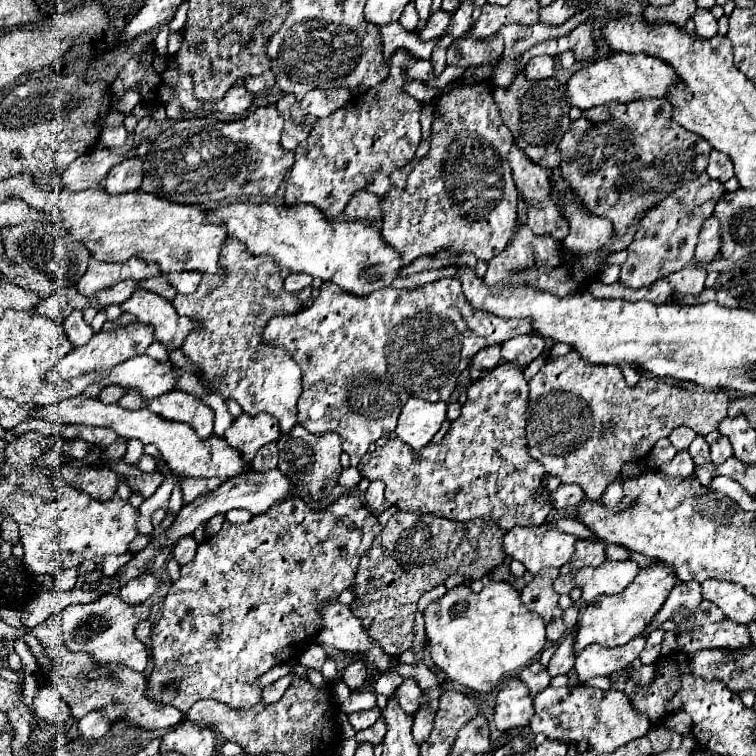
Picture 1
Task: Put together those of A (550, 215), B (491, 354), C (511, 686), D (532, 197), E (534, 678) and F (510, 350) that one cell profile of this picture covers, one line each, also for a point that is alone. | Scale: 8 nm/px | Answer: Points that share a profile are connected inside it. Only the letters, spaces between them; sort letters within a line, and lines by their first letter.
A D
B
C
E
F

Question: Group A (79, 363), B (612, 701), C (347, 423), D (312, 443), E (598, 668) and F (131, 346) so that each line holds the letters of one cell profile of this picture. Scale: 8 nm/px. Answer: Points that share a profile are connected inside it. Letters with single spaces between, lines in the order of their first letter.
A F
B
C
D
E

